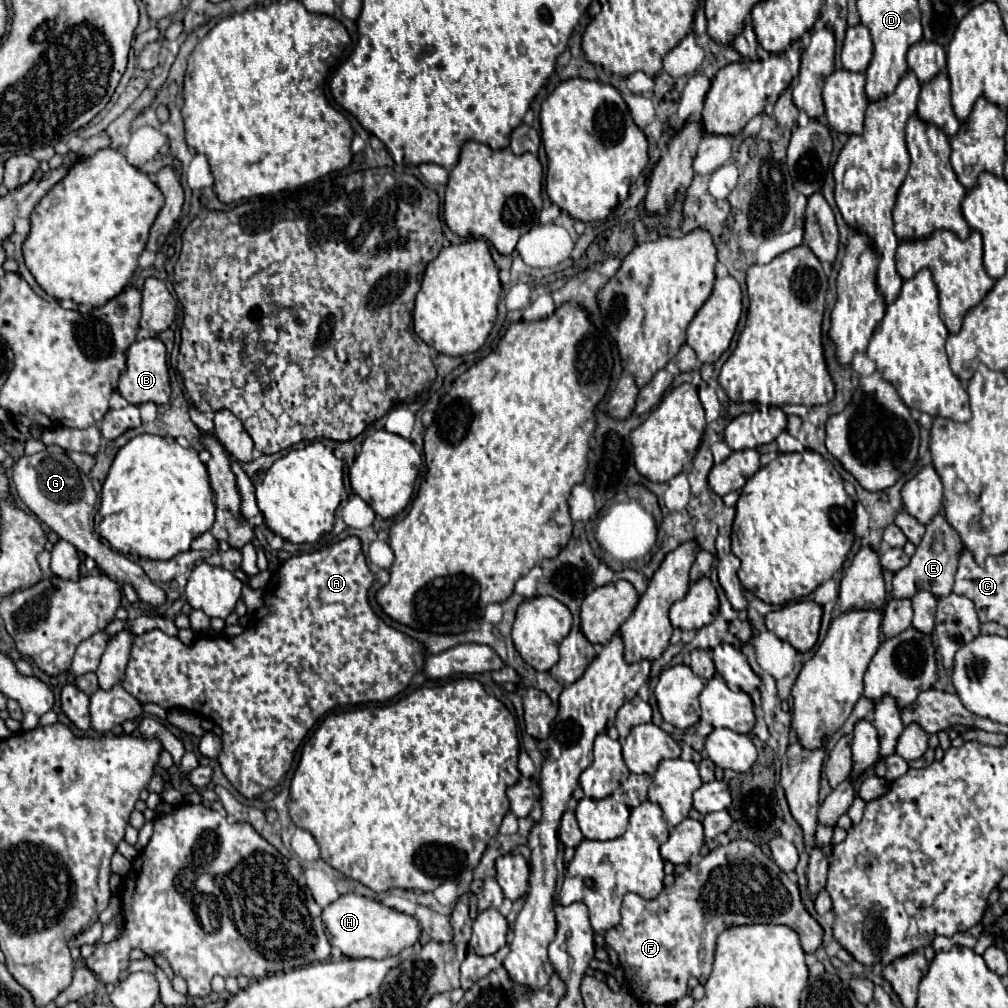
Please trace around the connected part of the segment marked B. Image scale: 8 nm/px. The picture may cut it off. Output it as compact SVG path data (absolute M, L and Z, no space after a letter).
M158 337L140 339L140 341L130 345L130 349L126 351L126 357L128 357L128 369L118 381L120 395L132 405L140 405L140 403L146 403L146 401L154 401L156 405L168 403L168 399L170 399L170 379L168 379L168 363L166 363L164 343Z

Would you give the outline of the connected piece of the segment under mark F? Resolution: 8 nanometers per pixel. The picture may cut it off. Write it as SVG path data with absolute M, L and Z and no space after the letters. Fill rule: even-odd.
M736 839L710 851L696 865L690 865L682 875L676 877L674 885L664 887L656 899L646 901L636 893L628 893L622 903L622 921L612 927L604 935L604 939L606 945L616 951L618 963L626 975L628 989L640 1003L672 1005L676 999L686 995L690 977L696 977L702 985L708 981L712 973L718 933L730 925L748 923L772 923L792 927L798 933L800 945L806 953L816 953L816 949L822 947L824 931L820 923L806 911L800 899L798 885L784 871L780 871L780 867L758 845L746 839Z

